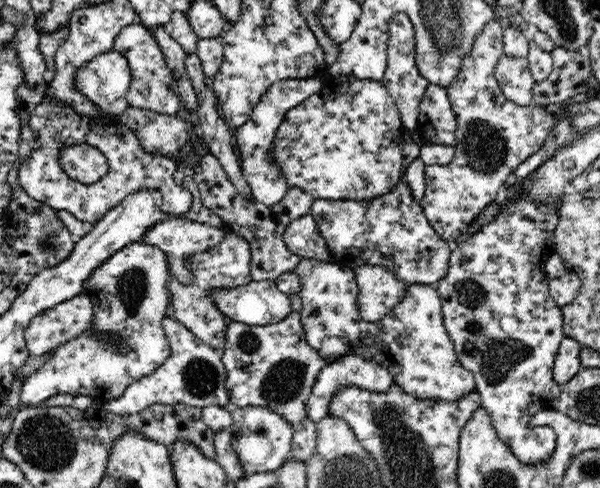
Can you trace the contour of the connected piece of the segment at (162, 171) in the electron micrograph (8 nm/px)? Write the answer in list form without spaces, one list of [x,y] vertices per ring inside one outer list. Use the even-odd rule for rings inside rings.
[[[45,96],[32,111],[28,126],[36,137],[36,149],[30,153],[28,159],[17,165],[16,170],[23,190],[33,197],[36,203],[67,211],[76,219],[93,224],[100,221],[110,209],[114,209],[126,195],[142,189],[156,189],[161,192],[163,195],[161,208],[166,214],[180,217],[190,209],[192,194],[186,188],[178,186],[172,178],[177,169],[176,160],[144,151],[132,129],[128,129],[128,126],[119,120],[103,116],[84,117],[75,113],[73,108],[65,103],[59,103],[53,97]],[[76,143],[87,143],[107,157],[108,173],[93,187],[70,179],[59,164],[60,151]]]

